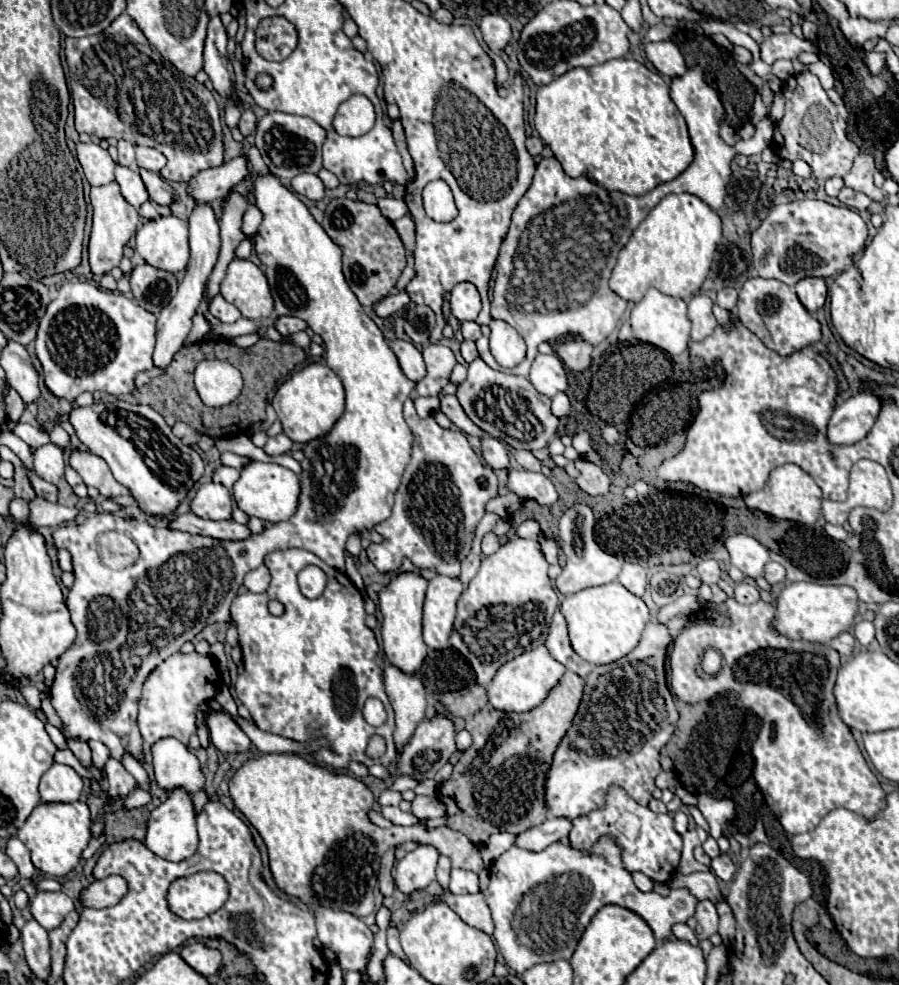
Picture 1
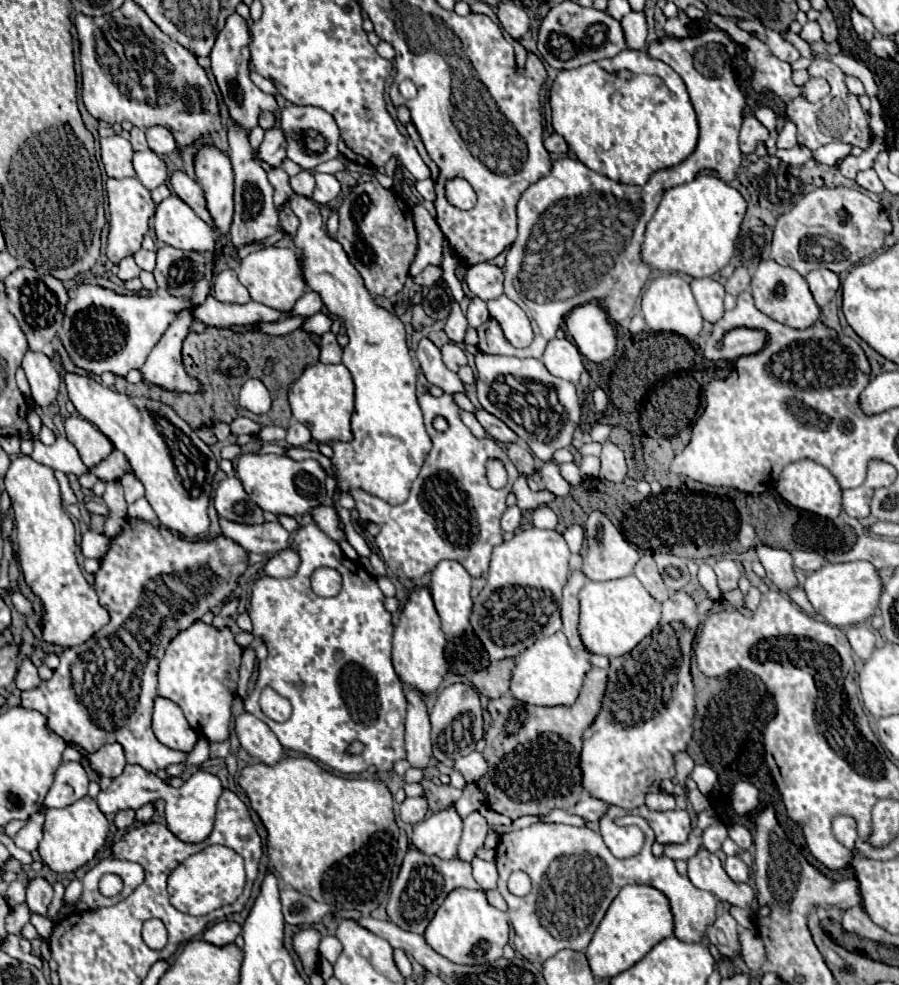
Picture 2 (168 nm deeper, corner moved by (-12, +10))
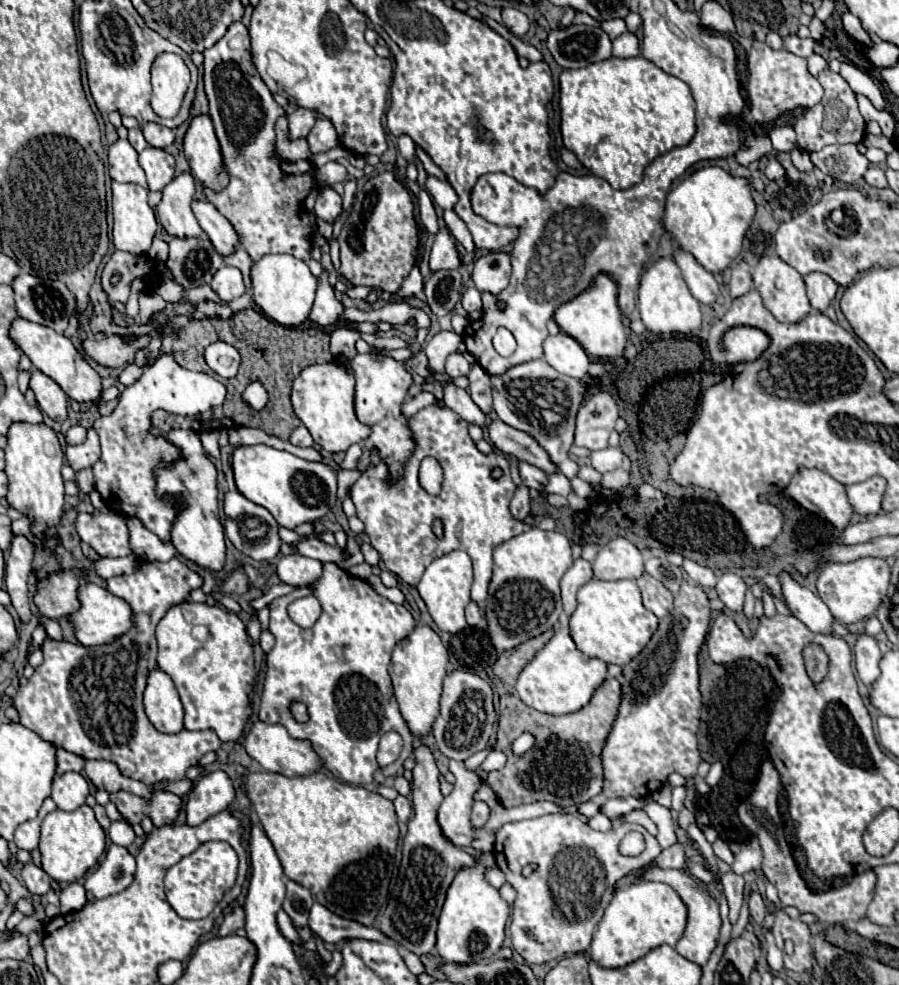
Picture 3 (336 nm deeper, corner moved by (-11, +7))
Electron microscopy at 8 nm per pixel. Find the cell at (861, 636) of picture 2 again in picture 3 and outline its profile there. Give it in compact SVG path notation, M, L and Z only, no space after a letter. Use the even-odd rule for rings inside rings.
M859 636L857 638L857 646L855 646L855 666L859 672L861 682L871 688L871 684L879 678L879 662L881 662L883 654L875 642L875 638L871 636Z

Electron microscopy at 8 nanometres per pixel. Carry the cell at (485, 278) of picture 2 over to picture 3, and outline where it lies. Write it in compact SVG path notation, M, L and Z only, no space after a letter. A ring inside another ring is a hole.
M489 252L481 258L477 258L471 276L473 276L479 292L499 294L509 284L509 276L511 276L509 254L507 252Z

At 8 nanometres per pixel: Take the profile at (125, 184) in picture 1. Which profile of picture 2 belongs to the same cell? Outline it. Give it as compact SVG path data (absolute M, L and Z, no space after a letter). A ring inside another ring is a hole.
M142 151L142 153L134 153L134 171L136 177L140 179L140 183L146 189L156 189L158 185L166 183L168 179L168 171L166 171L166 163L154 153L154 151Z

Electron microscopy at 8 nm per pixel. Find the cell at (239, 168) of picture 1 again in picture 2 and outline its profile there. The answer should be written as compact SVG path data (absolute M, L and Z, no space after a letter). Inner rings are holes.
M280 129L266 131L264 141L260 143L254 159L262 161L262 163L268 163L270 167L280 167L282 165L282 161L286 159L286 143L284 143L284 137L282 137Z

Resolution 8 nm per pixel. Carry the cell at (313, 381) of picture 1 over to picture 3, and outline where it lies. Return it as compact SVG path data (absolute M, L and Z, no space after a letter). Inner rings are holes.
M339 362L307 366L293 380L291 402L295 414L307 426L313 440L331 454L345 452L351 444L357 444L371 434L371 428L357 420L353 398L355 398L355 378L351 370Z

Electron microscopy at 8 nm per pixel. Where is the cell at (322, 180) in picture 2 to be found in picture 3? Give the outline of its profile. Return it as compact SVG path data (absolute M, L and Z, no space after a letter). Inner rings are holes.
M325 186L321 190L321 194L317 196L317 202L315 202L317 218L325 220L325 222L335 222L339 218L341 210L343 210L341 196L331 186Z

